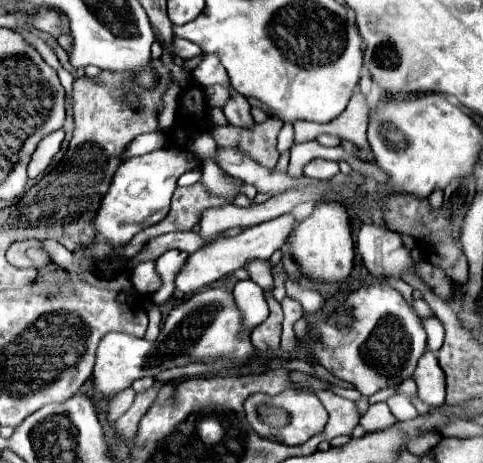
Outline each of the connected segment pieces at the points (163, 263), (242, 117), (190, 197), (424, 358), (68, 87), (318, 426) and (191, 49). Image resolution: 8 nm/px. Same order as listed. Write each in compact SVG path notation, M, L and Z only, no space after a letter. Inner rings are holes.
M168 250L156 260L156 272L158 272L160 280L162 280L162 286L152 294L152 300L156 304L162 304L164 300L168 300L172 296L178 268L182 268L182 264L188 260L188 256L190 254L186 254L182 250Z
M230 96L222 106L222 112L232 126L254 126L250 116L250 104L244 96Z
M194 184L190 188L176 188L174 196L172 196L172 208L168 212L168 216L164 220L160 220L158 224L138 232L130 244L122 250L124 258L132 258L136 256L144 244L148 244L150 240L168 234L168 232L184 232L184 230L192 230L192 226L200 220L200 212L212 206L224 206L226 200L220 200L216 196L210 196L200 184Z
M426 351L420 356L418 366L414 370L414 380L418 384L418 396L422 398L422 402L430 406L444 404L444 396L446 396L444 372L432 352Z
M64 68L58 70L58 76L60 76L60 82L62 82L64 90L66 90L66 112L72 112L72 84L74 84L74 78Z
M286 390L286 392L282 392L280 396L274 396L274 398L272 398L272 396L264 396L264 394L254 394L254 396L250 396L250 398L244 402L244 410L246 410L246 416L248 416L250 426L252 426L262 438L272 438L272 440L278 440L278 442L284 442L284 444L290 444L290 446L292 446L292 444L302 444L302 442L306 442L310 436L318 434L318 432L324 428L326 420L328 420L326 408L322 406L322 402L320 402L314 394L304 394L304 392L294 392L294 390ZM262 402L266 402L266 406L286 410L288 416L290 416L290 422L288 422L286 426L280 426L280 428L266 424L266 422L260 418L260 414L258 414L258 408L262 406Z
M174 40L174 54L180 56L182 60L192 60L202 56L202 50L190 40Z

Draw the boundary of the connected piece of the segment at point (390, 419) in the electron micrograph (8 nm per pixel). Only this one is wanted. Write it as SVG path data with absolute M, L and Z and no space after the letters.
M378 402L368 408L368 412L360 418L360 424L364 426L366 432L378 432L378 430L382 432L382 430L390 428L392 424L396 424L396 418L390 412L386 402Z

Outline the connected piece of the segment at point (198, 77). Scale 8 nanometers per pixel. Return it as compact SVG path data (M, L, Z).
M204 54L200 64L196 66L196 70L192 72L192 80L200 86L200 88L206 88L210 84L218 84L218 82L228 82L228 74L224 70L224 66L220 64L220 58L218 54Z

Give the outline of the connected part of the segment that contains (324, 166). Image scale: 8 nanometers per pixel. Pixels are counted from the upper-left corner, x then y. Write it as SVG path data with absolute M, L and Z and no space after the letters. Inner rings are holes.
M314 158L306 164L306 176L318 178L318 180L330 180L338 174L338 162L324 160L324 158Z

